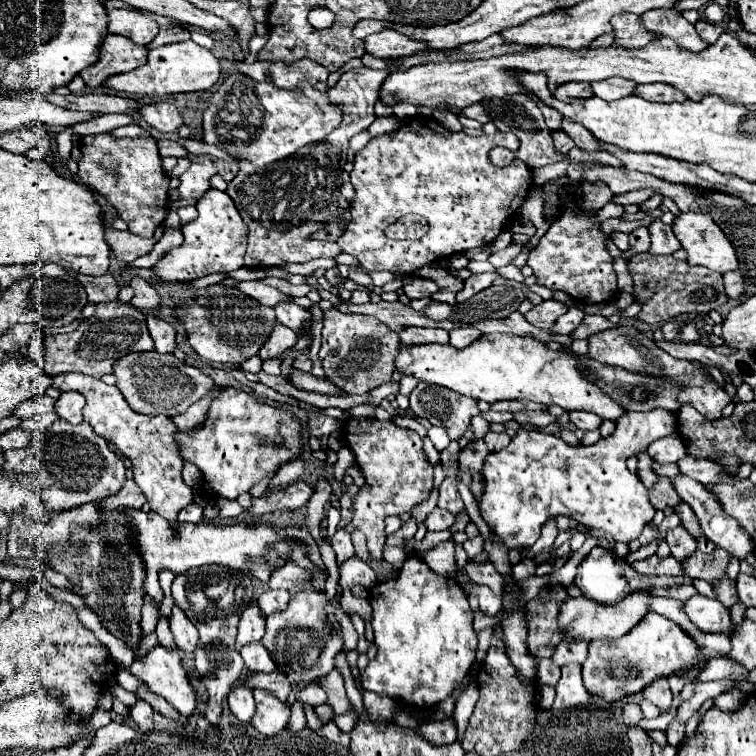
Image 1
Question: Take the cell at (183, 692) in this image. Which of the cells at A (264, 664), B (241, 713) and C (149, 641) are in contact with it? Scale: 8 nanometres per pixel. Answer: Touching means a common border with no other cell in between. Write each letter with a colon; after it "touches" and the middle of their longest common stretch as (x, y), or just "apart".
A: apart
B: apart
C: touches (149, 651)

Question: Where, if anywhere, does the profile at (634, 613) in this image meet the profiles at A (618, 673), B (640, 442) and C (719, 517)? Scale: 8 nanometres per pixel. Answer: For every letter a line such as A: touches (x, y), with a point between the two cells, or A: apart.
A: touches (621, 635)
B: apart
C: apart

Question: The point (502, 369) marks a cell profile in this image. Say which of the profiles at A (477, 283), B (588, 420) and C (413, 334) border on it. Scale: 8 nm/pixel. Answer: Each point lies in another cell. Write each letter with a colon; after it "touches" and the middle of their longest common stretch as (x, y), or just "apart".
A: apart
B: touches (589, 411)
C: touches (423, 343)

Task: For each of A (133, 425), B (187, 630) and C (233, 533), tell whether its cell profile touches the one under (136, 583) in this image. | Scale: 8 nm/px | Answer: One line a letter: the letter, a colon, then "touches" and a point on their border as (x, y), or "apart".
A: touches (141, 490)
B: apart
C: touches (139, 558)

